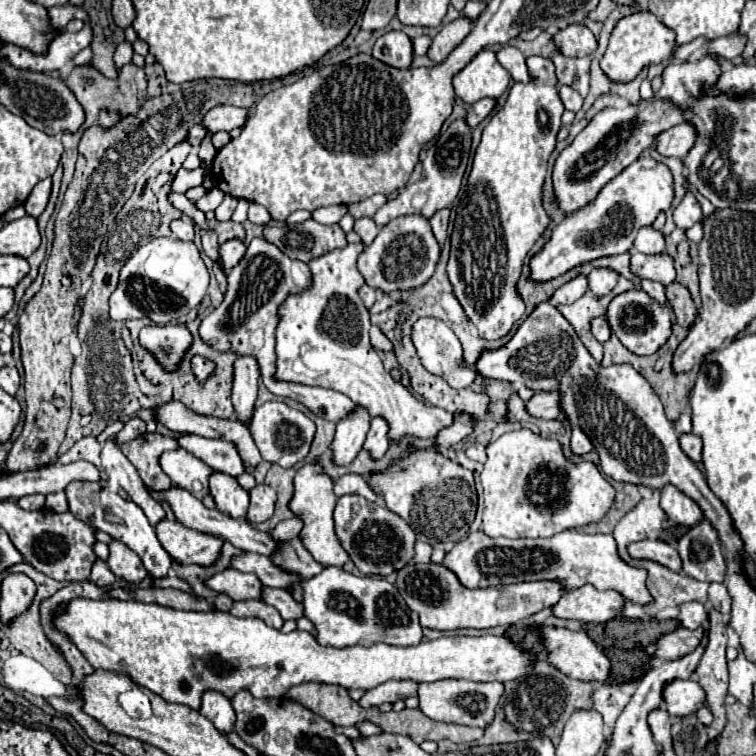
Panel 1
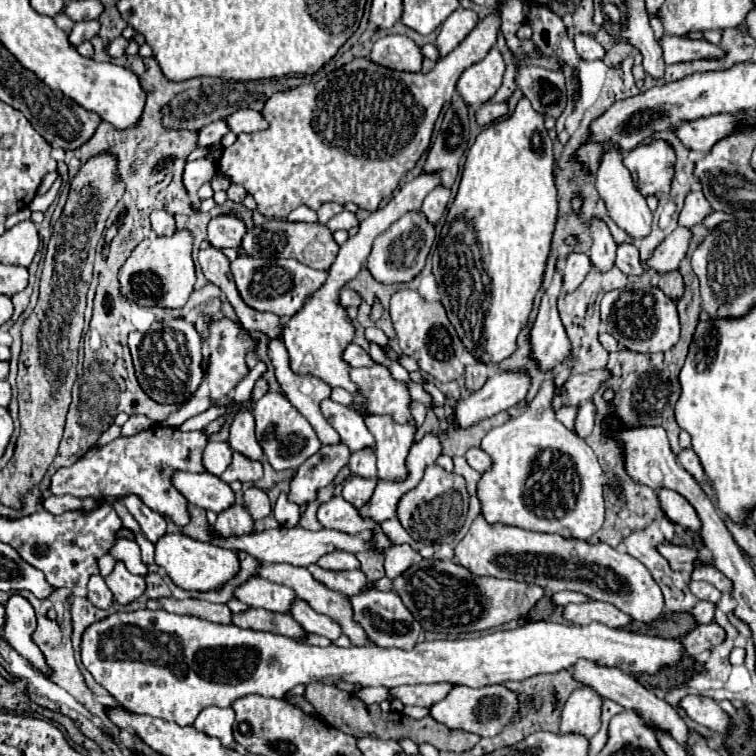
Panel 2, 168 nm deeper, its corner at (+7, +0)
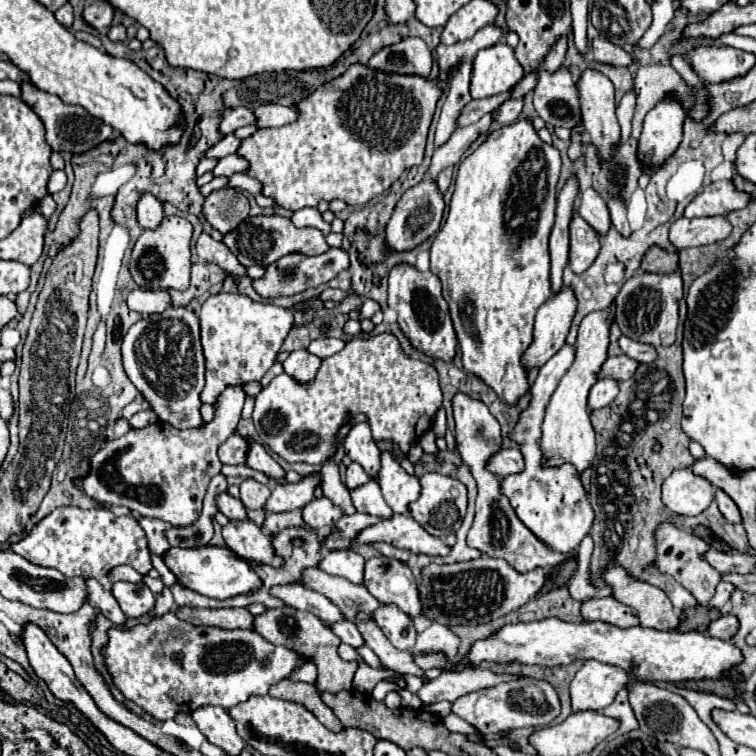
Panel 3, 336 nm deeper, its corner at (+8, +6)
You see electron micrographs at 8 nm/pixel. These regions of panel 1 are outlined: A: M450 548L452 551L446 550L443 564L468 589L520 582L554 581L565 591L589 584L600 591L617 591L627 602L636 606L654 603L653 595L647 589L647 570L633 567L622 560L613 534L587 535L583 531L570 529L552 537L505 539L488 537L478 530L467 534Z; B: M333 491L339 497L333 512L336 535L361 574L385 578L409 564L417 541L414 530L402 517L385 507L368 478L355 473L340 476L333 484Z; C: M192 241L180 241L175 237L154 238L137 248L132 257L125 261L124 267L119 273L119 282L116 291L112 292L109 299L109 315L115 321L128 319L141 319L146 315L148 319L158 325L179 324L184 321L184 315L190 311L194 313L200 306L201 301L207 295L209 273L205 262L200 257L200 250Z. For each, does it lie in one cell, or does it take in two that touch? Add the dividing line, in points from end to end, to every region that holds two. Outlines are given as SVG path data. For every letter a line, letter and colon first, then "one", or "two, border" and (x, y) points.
A: one
B: two, border (339, 497), (342, 494), (354, 493), (364, 496), (369, 500), (383, 503)
C: one

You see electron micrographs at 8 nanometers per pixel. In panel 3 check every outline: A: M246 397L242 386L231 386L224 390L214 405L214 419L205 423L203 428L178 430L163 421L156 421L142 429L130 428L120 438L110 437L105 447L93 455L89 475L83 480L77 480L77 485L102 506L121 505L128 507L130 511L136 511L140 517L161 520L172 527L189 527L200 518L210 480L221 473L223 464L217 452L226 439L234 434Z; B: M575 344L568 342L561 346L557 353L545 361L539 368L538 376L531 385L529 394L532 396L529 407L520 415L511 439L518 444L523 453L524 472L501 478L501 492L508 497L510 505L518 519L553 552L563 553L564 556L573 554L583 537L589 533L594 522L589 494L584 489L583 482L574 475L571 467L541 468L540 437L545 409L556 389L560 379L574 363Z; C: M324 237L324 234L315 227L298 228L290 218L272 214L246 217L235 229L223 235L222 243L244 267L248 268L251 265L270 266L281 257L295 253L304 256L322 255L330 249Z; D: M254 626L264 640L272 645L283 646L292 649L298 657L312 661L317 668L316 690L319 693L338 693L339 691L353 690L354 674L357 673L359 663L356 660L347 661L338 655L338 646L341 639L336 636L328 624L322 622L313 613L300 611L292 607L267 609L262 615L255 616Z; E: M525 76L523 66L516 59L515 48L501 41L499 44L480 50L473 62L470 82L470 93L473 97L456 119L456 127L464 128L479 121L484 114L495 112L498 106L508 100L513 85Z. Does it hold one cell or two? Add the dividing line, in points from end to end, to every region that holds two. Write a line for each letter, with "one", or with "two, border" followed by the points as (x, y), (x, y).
A: one
B: one
C: one
D: one
E: two, border (510, 91), (506, 90), (497, 94), (491, 94), (484, 98), (473, 98)

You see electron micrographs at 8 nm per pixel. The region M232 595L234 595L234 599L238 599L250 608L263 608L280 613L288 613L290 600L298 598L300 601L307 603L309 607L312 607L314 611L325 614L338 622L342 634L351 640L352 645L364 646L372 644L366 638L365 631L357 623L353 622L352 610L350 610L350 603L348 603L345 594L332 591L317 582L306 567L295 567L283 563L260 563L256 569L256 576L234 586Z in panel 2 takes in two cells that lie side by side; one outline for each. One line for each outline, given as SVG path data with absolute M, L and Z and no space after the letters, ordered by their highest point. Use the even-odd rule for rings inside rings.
M260 563L256 569L256 576L267 579L268 581L274 581L274 583L280 583L286 585L289 589L293 589L296 598L300 601L307 603L309 607L312 607L314 611L331 617L338 622L341 627L342 634L346 635L351 640L352 645L364 646L372 644L365 636L365 631L362 630L357 623L353 622L352 610L350 610L350 603L348 603L345 594L325 587L325 585L313 579L310 575L310 571L306 567L295 567L294 565L283 563Z
M258 576L234 586L232 595L250 608L280 613L288 613L290 600L296 599L293 589Z

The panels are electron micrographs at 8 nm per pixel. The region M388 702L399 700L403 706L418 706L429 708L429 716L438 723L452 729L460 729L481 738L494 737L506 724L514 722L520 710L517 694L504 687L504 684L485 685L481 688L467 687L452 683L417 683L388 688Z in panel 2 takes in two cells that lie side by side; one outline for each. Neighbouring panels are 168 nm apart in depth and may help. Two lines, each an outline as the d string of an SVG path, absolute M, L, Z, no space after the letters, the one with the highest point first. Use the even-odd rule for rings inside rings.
M417 683L414 685L400 685L400 687L388 688L388 702L399 700L403 706L418 706L428 708L444 699L450 691L452 683Z
M452 684L446 697L428 708L429 716L438 723L486 738L494 737L506 724L516 720L520 702L517 694L504 687L504 684L485 685L481 688Z

